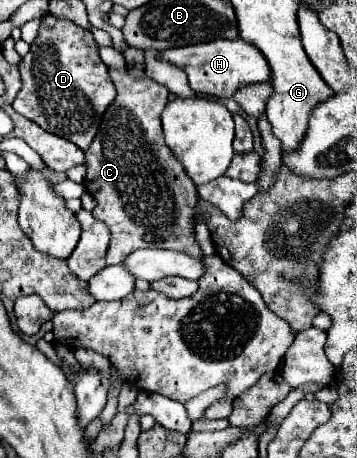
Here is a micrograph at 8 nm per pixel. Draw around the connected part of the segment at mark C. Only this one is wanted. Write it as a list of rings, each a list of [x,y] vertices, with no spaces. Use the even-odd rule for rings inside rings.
[[[108,67],[108,73],[116,87],[116,99],[108,105],[100,131],[86,151],[84,181],[86,189],[98,201],[92,213],[104,221],[112,233],[106,263],[120,263],[130,251],[148,247],[148,243],[142,241],[144,233],[164,239],[156,243],[156,247],[202,257],[192,229],[192,209],[198,201],[198,193],[162,135],[160,113],[166,105],[166,87],[152,81],[144,71],[130,67],[122,71]]]

